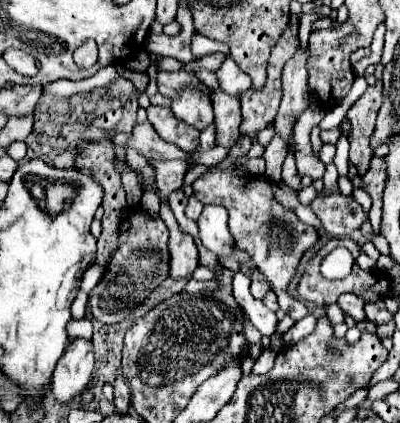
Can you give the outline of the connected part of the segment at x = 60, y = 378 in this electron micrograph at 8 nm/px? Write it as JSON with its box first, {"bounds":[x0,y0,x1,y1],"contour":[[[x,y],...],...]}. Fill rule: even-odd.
{"bounds":[51,340,93,404],"contour":[[[85,340],[69,344],[53,372],[51,392],[55,400],[67,404],[75,396],[79,396],[87,388],[91,372],[93,372],[93,344]]]}

